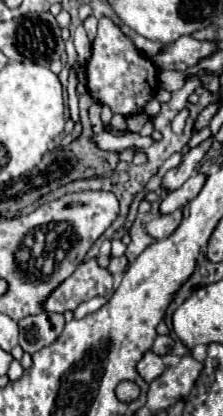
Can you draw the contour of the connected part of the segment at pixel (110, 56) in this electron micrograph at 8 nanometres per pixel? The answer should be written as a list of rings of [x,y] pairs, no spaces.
[[[107,16],[99,18],[97,38],[91,44],[91,56],[85,62],[87,90],[93,96],[93,100],[109,106],[113,114],[121,114],[129,118],[137,112],[143,112],[147,102],[155,96],[157,74],[159,72],[153,60],[137,50],[133,40],[121,32],[119,24],[115,24]]]

